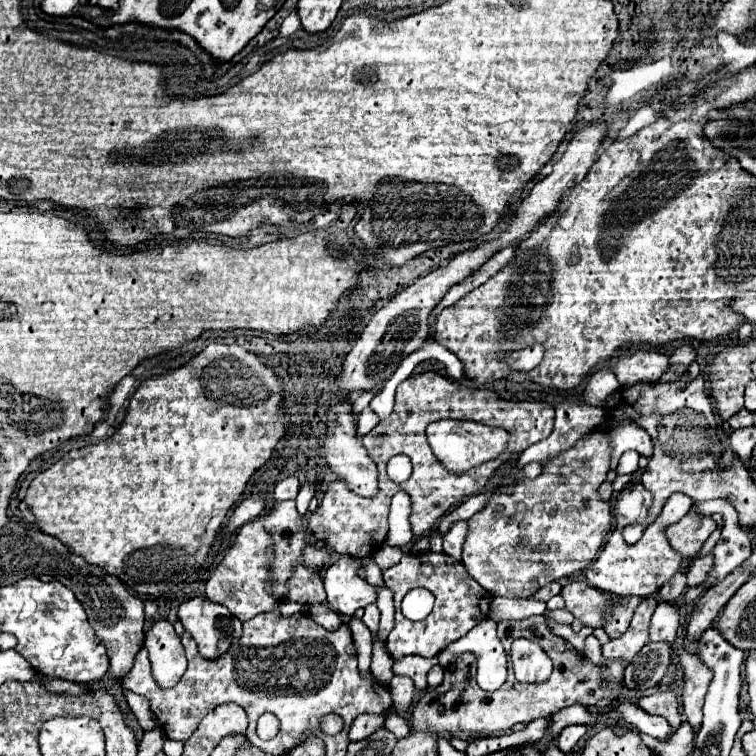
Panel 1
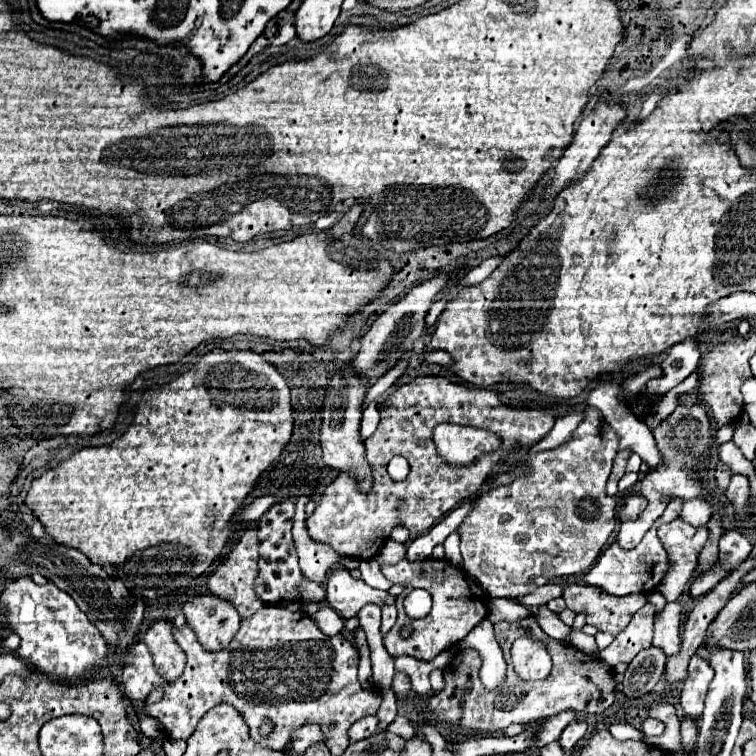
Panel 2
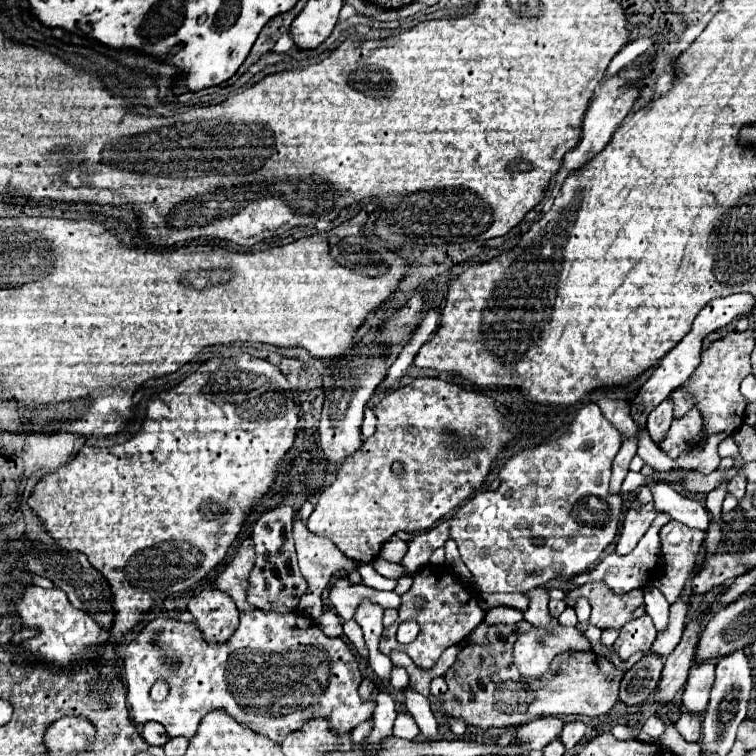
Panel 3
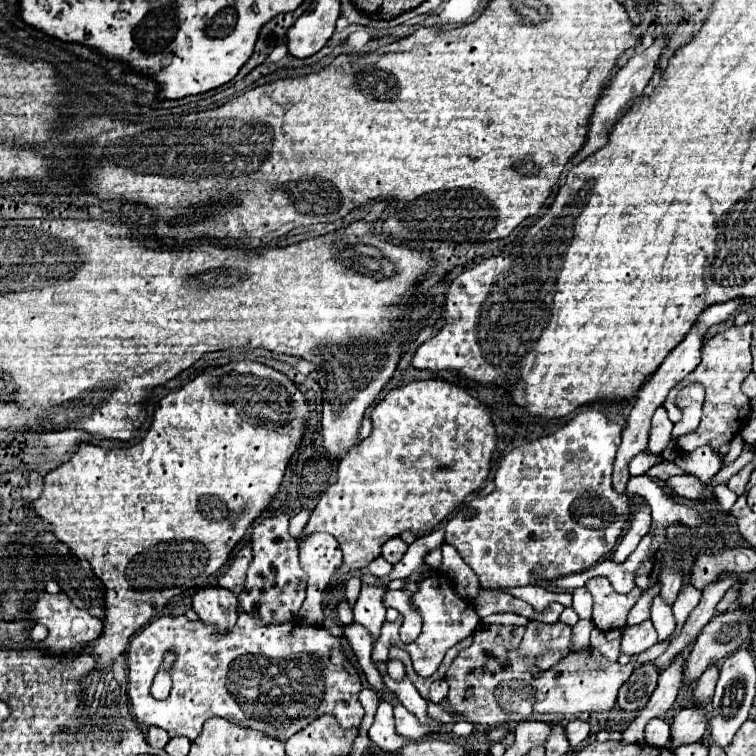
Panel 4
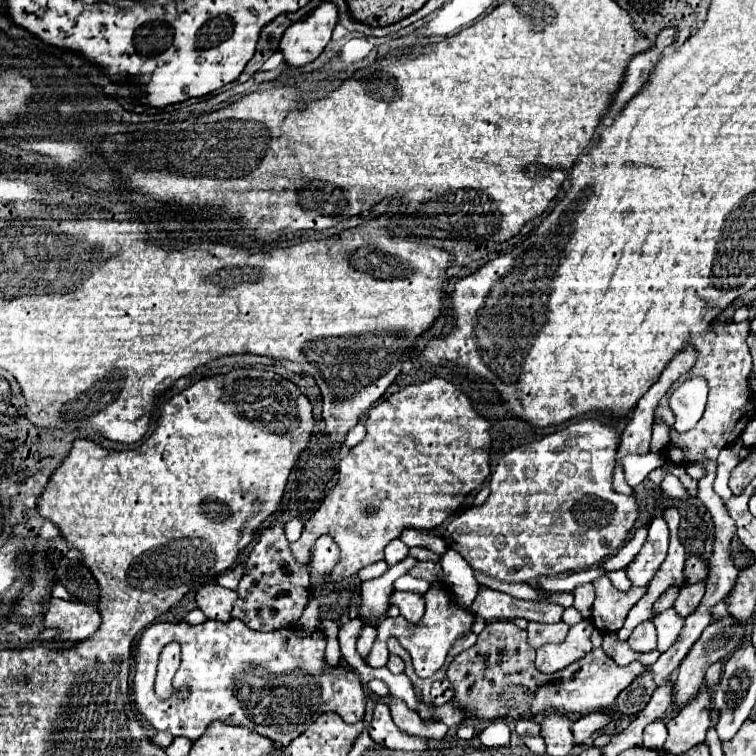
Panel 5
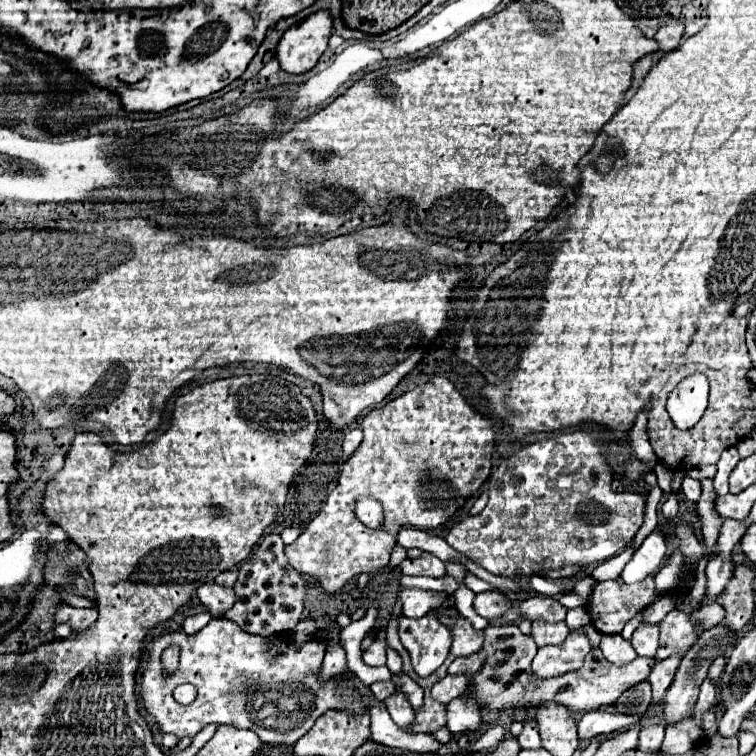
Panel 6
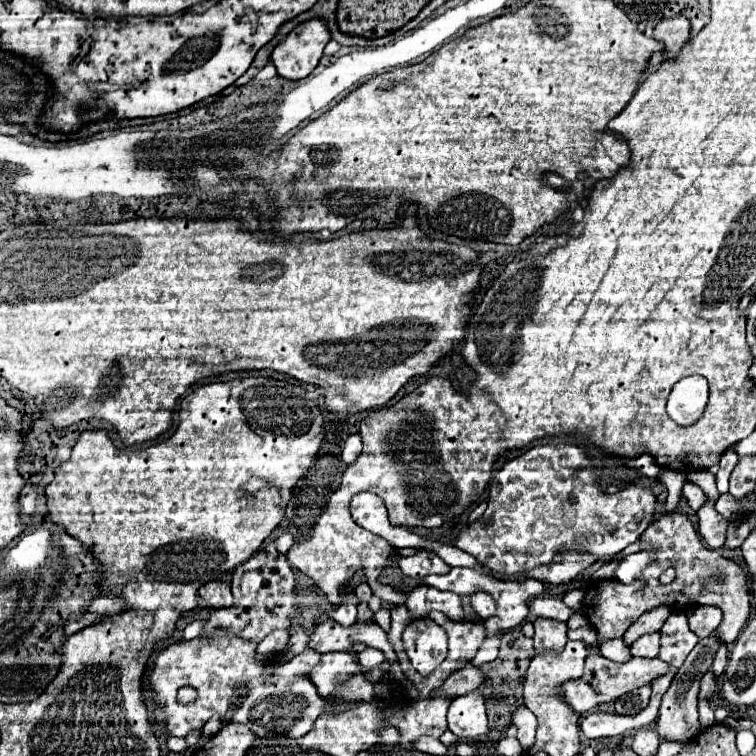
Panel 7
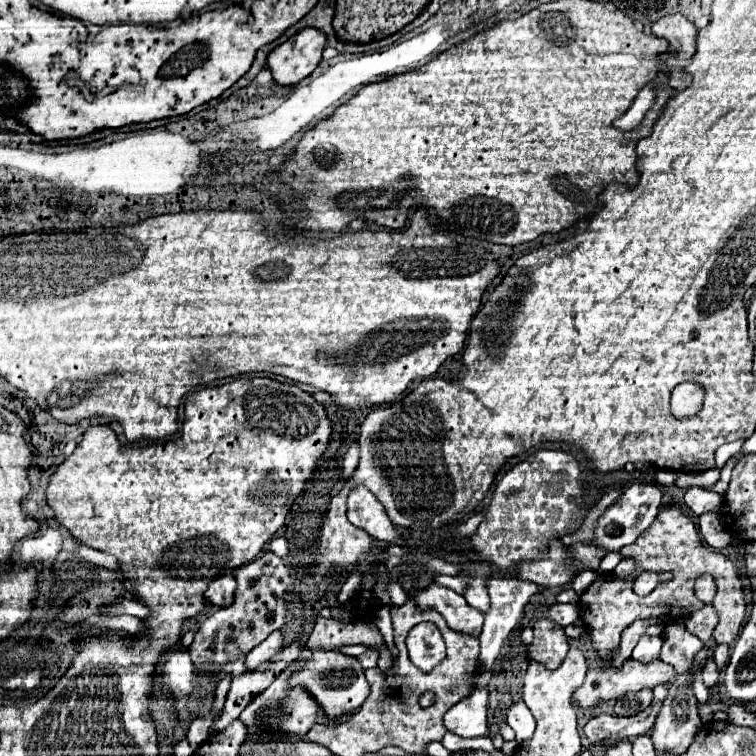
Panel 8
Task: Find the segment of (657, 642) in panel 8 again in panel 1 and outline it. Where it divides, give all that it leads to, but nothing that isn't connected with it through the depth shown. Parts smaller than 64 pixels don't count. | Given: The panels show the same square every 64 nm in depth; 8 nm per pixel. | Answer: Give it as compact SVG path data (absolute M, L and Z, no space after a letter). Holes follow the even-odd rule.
M654 596L644 598L644 602L634 612L630 628L620 638L610 640L608 644L602 646L604 658L630 662L638 654L638 650L650 642L648 626L650 626L650 618L652 618L656 606L658 606L658 600Z

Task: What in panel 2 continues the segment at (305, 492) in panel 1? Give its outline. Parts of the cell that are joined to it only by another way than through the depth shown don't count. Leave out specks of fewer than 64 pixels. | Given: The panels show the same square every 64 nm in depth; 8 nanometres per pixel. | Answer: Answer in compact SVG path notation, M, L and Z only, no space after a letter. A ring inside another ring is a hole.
M300 496L296 500L296 516L294 516L294 528L292 528L292 536L296 542L296 550L298 550L298 558L300 558L300 570L306 578L312 578L318 584L324 584L328 574L340 564L344 562L342 556L338 556L328 544L320 544L314 542L308 536L306 530L306 514L304 514L304 506L310 498L308 496Z

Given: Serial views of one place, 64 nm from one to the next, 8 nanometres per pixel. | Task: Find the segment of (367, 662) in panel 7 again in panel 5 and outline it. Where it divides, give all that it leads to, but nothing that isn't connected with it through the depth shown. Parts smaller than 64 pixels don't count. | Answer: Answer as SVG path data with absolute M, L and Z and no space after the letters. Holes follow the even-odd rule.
M434 584L434 588L430 588L426 594L424 594L424 600L426 600L426 612L422 616L422 620L418 622L418 626L412 626L408 624L408 620L404 620L402 616L398 616L398 620L384 620L380 622L378 626L378 636L376 636L376 642L370 650L370 654L366 656L366 662L374 668L378 666L384 666L388 662L388 648L386 648L386 640L390 636L396 636L400 640L400 644L410 652L412 656L412 662L414 662L414 670L420 678L428 678L432 676L446 660L448 656L448 650L452 648L454 640L472 628L472 614L468 614L466 610L462 610L450 596L448 596L448 590L446 586L442 584Z

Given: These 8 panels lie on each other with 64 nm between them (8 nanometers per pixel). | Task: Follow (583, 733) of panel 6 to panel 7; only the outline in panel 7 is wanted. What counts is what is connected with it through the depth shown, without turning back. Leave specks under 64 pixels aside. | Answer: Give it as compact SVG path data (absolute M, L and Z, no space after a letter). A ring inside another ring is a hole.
M670 668L670 672L666 676L656 678L652 684L652 698L650 698L650 706L646 710L642 710L640 714L634 716L618 716L618 714L606 714L606 712L594 712L588 718L584 718L584 722L580 724L582 732L586 738L594 740L594 738L624 738L626 734L646 728L650 726L656 716L658 716L658 706L660 706L660 698L662 694L668 690L672 678L674 678L674 668Z

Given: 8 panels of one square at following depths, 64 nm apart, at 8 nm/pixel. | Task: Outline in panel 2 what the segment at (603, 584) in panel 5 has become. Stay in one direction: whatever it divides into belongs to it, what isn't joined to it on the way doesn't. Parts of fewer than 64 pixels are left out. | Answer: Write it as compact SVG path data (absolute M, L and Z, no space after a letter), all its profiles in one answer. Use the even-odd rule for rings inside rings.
M572 584L574 594L568 596L566 606L580 612L582 608L588 610L586 624L596 626L602 632L620 634L632 616L646 604L644 594L630 594L630 596L610 596L606 592L592 592L586 584Z

